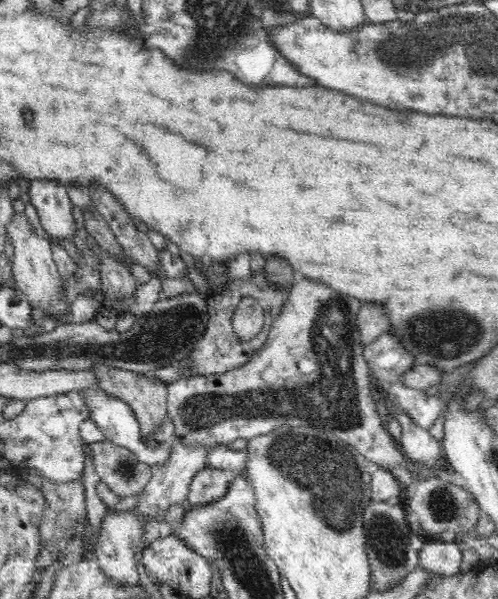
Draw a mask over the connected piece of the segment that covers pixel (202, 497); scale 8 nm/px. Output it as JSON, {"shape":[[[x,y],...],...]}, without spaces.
{"shape":[[[206,467],[194,476],[188,500],[193,506],[216,502],[222,496],[226,496],[226,490],[230,486],[222,470]]]}

